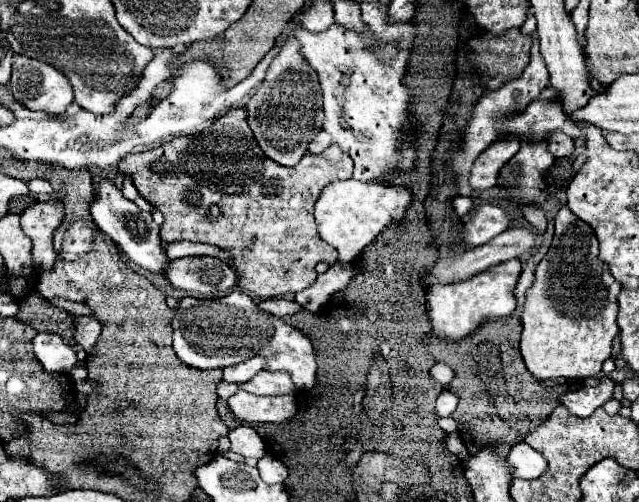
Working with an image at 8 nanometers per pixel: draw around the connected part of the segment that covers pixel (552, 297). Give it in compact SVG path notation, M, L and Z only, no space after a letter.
M568 206L560 208L560 212L556 214L556 232L552 246L536 266L536 282L528 292L528 300L522 312L524 330L520 338L520 350L530 374L538 380L558 376L580 380L596 376L602 370L602 362L610 358L612 340L618 334L618 292L620 284L610 274L608 266L598 258L598 238L594 230L586 222L576 218Z

